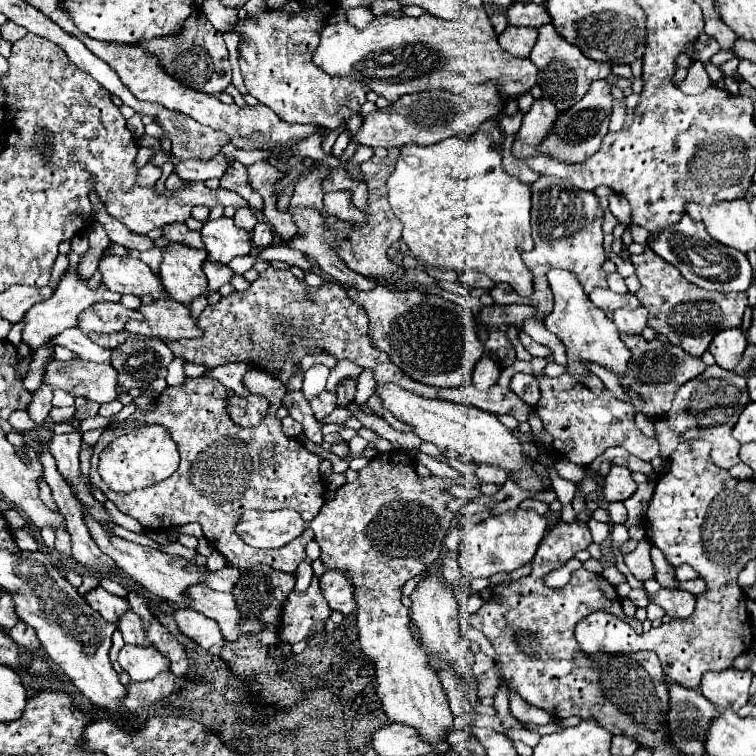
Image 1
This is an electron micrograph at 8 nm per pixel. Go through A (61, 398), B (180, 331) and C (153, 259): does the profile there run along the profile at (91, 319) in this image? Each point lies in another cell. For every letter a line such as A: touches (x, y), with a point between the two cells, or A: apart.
A: apart
B: touches (136, 319)
C: apart

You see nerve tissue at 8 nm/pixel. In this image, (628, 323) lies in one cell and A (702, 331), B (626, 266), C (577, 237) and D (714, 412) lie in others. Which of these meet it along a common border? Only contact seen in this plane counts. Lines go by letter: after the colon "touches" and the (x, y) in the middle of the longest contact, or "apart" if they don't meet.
A: touches (648, 314)
B: apart
C: apart
D: apart

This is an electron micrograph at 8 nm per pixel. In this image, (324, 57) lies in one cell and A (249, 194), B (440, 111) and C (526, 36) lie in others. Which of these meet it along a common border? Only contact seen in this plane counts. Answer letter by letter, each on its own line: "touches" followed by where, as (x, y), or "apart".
A: apart
B: touches (451, 91)
C: touches (508, 51)

